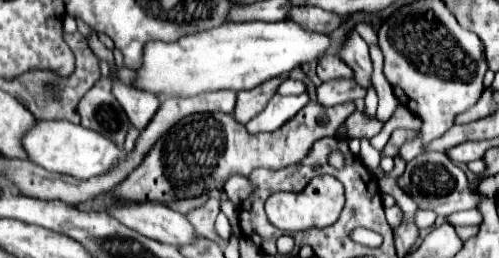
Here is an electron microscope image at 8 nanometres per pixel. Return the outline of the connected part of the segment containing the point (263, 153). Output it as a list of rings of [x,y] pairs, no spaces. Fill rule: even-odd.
[[[311,101],[309,105],[305,105],[293,119],[289,119],[283,127],[279,127],[277,131],[271,133],[258,133],[255,137],[251,137],[245,127],[241,123],[235,121],[233,115],[225,115],[225,113],[197,113],[197,115],[189,115],[185,119],[181,119],[175,127],[171,127],[171,131],[167,131],[157,143],[155,147],[149,151],[149,155],[143,159],[143,163],[111,193],[113,199],[123,199],[123,201],[171,201],[177,197],[197,197],[201,193],[209,193],[217,187],[221,187],[231,175],[241,173],[243,177],[249,177],[249,173],[257,167],[265,167],[265,169],[283,169],[287,165],[295,165],[299,163],[307,151],[311,149],[311,145],[321,139],[321,137],[333,137],[339,129],[339,125],[343,125],[343,121],[355,111],[355,103],[341,103],[341,105],[333,105],[333,107],[323,107],[315,101]]]

